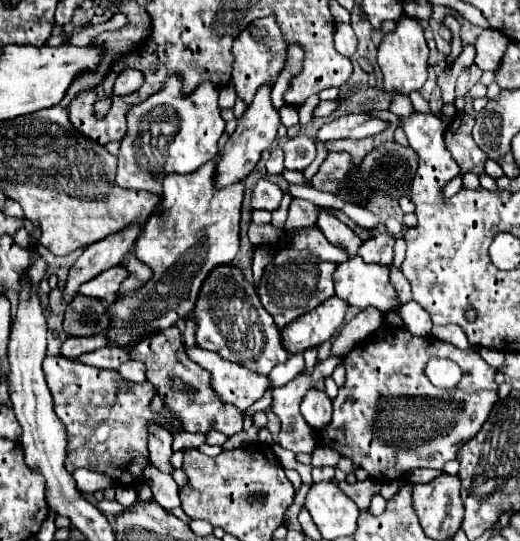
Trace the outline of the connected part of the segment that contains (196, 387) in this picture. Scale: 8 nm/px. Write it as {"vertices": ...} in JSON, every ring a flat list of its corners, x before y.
{"vertices":[[171,326,163,332,155,332,155,336,143,336,139,344,125,348,131,358,139,358,147,366,147,380,155,386,159,398,167,404,167,408,181,420,185,432,201,432,209,430,223,432,225,436,233,436,241,432,243,412,231,404,223,404,215,392,211,392,211,376,195,364,181,342,181,334,177,326]]}

